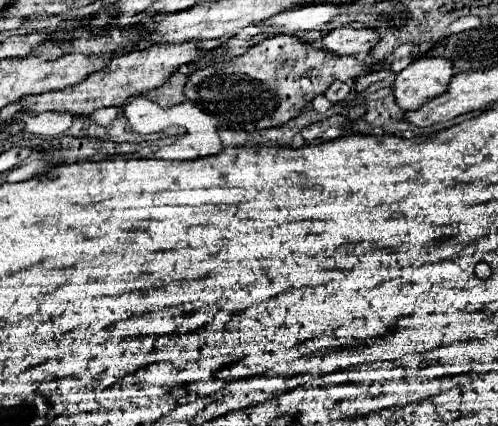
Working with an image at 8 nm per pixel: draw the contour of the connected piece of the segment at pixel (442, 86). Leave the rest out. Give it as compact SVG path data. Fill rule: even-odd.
M418 57L396 75L394 97L404 111L420 109L424 103L442 95L454 75L452 61L444 57Z

